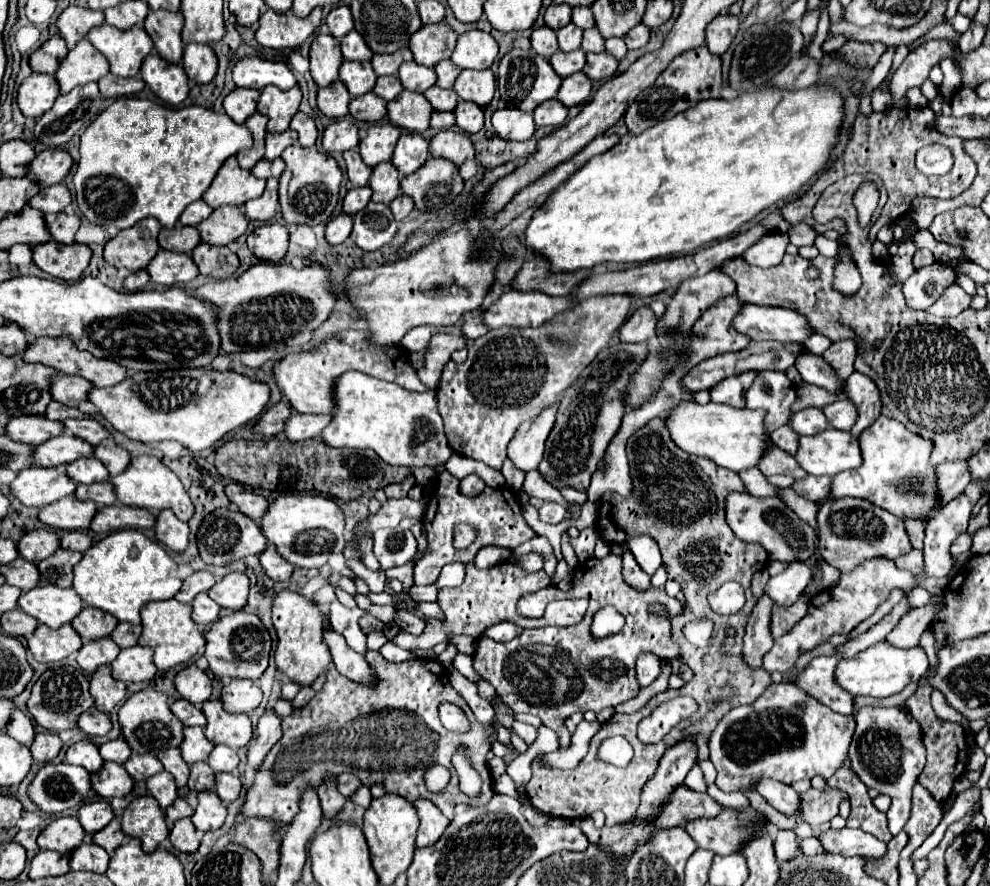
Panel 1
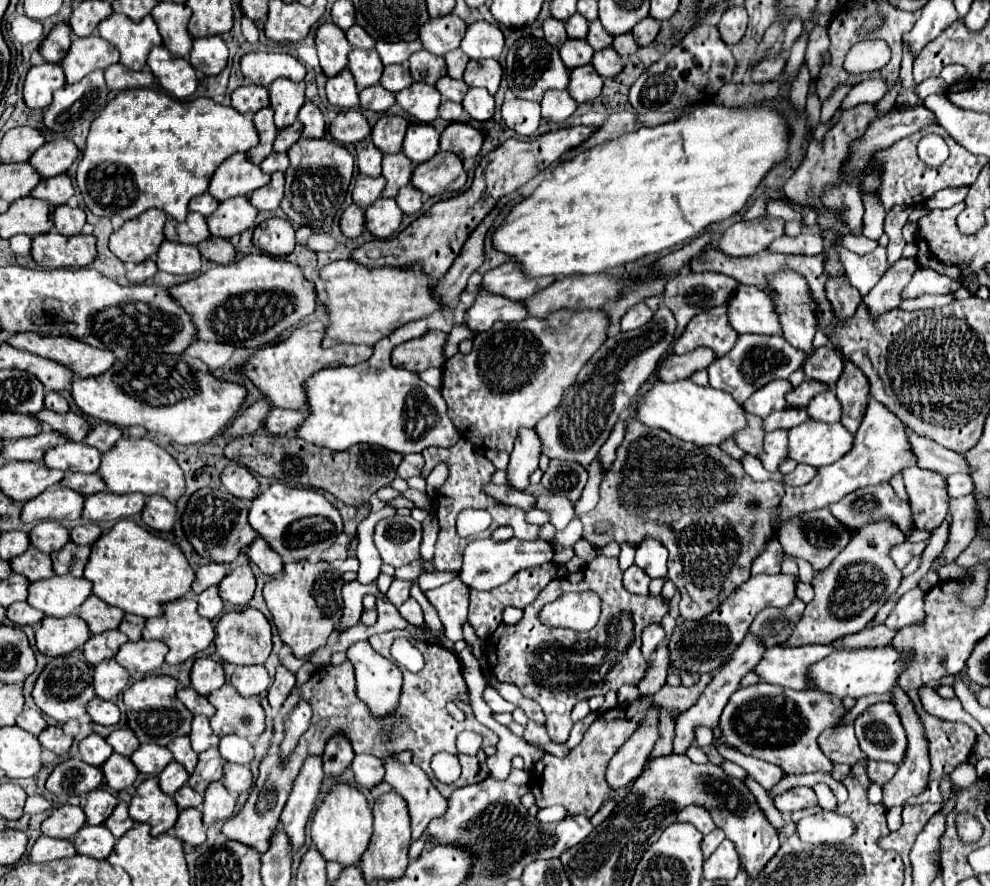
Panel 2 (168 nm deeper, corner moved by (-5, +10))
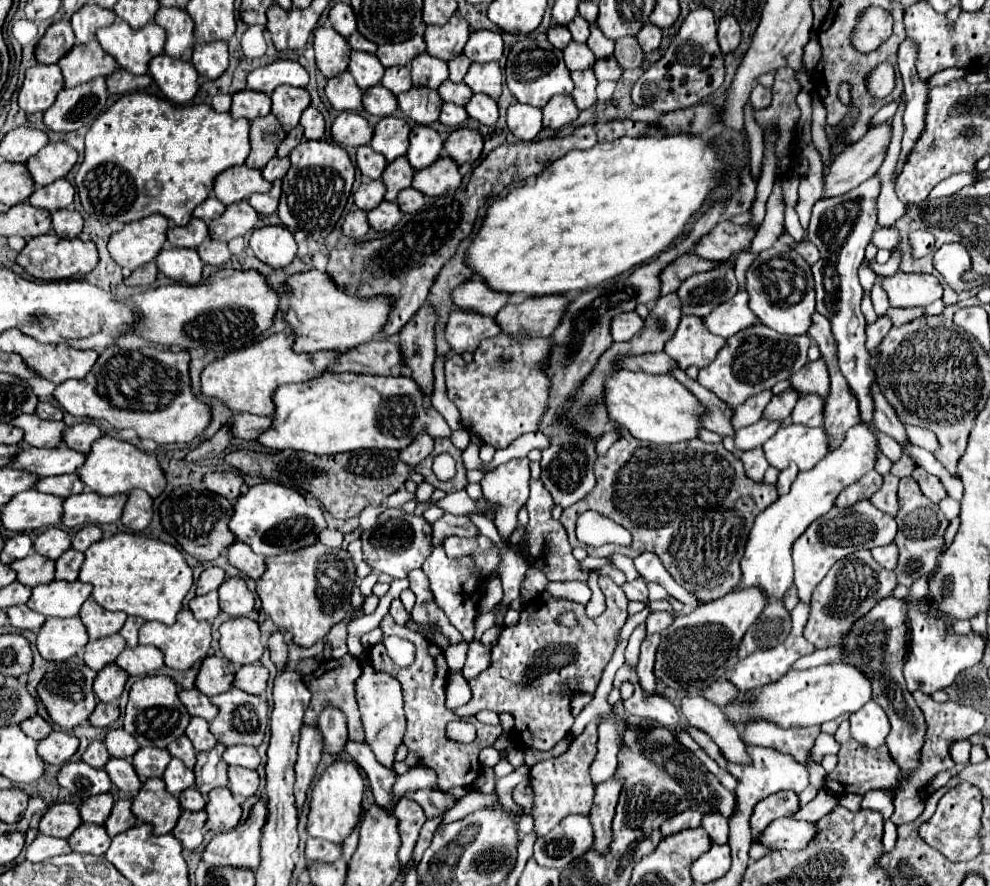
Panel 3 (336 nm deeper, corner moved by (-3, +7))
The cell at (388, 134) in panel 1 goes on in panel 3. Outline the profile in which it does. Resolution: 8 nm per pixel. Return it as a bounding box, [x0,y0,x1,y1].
[370,117,410,161]

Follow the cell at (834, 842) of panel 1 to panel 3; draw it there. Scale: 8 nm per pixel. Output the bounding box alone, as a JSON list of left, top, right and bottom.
[760,817,816,851]

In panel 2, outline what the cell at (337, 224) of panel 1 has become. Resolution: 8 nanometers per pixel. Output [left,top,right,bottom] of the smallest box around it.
[340,204,364,238]

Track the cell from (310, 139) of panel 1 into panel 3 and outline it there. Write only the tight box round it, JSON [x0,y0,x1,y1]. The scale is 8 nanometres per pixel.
[300,107,324,139]

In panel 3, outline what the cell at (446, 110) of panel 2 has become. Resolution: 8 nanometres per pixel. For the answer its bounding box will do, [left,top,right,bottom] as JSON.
[438,103,468,127]

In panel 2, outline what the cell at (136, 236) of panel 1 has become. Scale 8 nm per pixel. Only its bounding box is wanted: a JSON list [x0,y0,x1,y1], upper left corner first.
[110,210,166,262]

